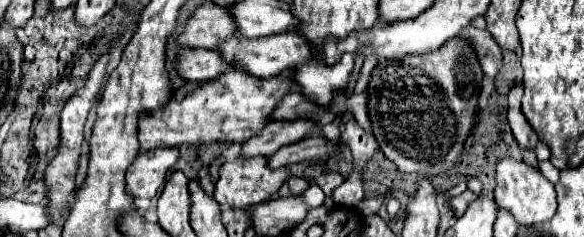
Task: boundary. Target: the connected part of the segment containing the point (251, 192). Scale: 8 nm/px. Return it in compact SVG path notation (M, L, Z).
M237 157L235 161L227 161L219 169L219 179L215 183L215 201L219 205L231 205L235 209L267 201L277 195L285 179L289 177L287 167L271 169L267 157Z

